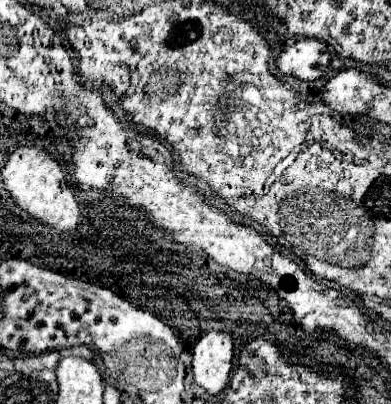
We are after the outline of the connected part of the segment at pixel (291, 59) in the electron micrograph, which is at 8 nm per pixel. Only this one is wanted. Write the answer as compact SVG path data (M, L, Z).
M297 39L293 45L283 45L279 55L275 57L275 65L283 75L291 75L297 77L299 81L315 81L319 77L325 75L327 67L329 67L329 47L327 43L319 41L319 39Z

